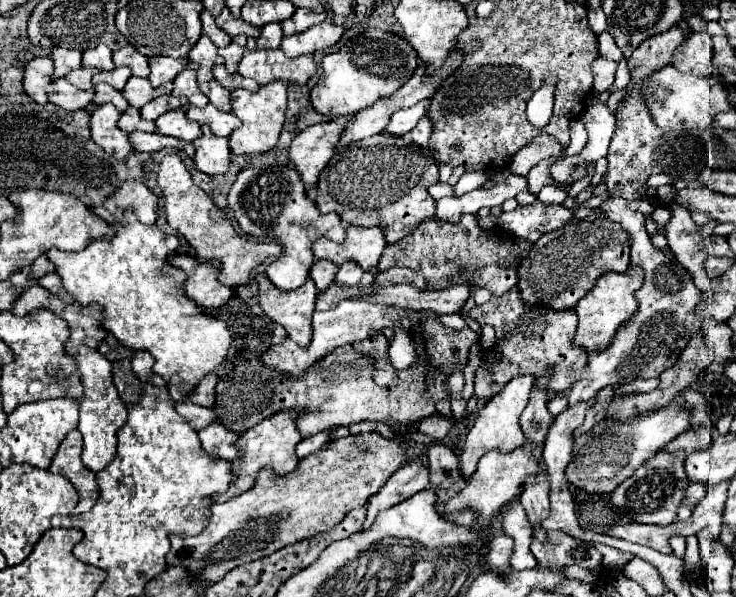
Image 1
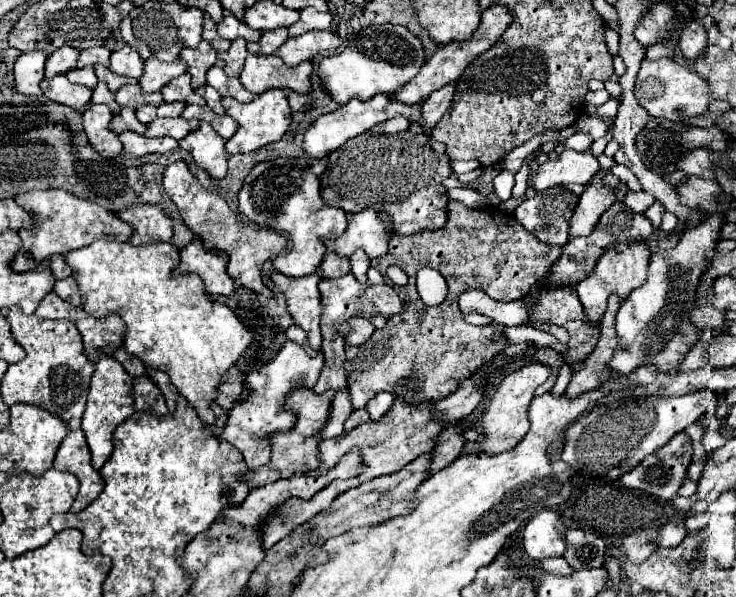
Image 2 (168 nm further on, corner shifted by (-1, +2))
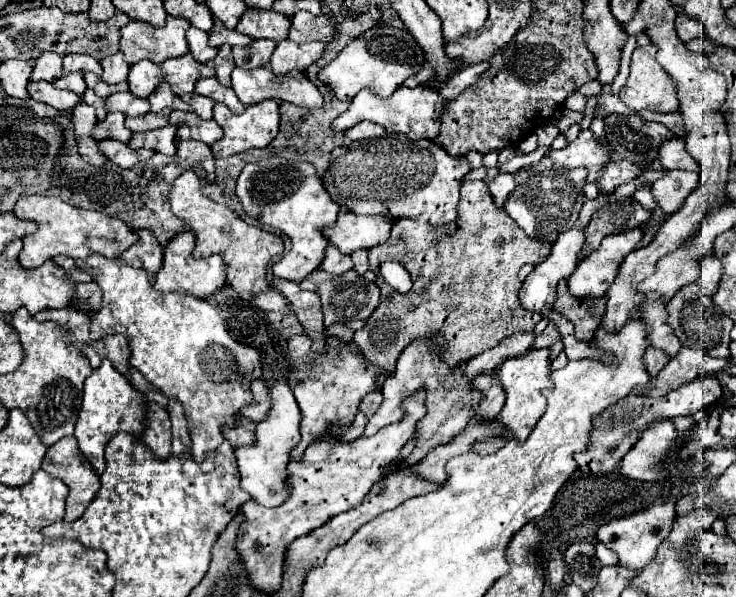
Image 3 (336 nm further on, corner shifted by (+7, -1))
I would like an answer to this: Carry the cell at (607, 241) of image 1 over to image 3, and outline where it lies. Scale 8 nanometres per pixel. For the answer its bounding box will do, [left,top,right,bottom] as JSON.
[579,199,651,259]

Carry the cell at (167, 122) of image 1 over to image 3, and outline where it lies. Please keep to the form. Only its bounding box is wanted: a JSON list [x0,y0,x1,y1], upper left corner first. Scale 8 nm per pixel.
[129,125,175,155]

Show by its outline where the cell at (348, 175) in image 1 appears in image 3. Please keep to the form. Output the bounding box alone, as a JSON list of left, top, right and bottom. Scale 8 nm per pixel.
[321,135,471,225]

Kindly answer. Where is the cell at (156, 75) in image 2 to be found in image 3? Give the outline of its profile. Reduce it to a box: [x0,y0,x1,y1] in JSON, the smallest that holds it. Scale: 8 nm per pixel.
[127,61,163,97]

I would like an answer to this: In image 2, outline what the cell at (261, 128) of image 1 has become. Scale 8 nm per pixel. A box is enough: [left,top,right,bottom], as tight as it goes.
[221,88,291,154]

